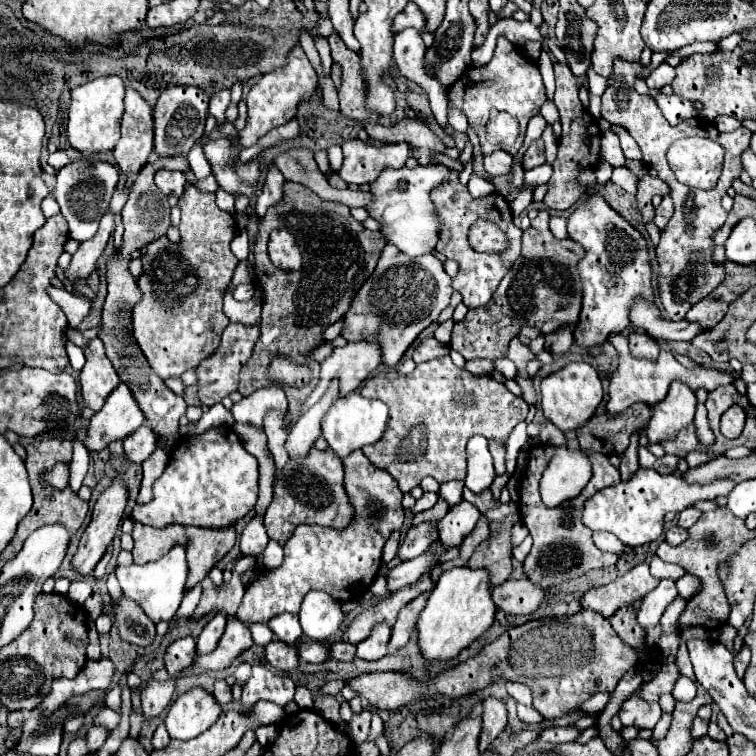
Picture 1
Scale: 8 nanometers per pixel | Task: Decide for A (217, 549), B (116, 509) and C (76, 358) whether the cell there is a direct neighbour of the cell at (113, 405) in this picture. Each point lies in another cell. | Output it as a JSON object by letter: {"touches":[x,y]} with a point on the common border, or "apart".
{"A":"apart","B":"apart","C":"apart"}

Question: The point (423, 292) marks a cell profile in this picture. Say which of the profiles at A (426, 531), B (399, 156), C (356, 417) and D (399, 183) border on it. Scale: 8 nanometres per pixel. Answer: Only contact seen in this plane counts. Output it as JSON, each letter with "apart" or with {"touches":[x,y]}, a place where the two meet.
{"A":"apart","B":"apart","C":"apart","D":{"touches":[407,253]}}

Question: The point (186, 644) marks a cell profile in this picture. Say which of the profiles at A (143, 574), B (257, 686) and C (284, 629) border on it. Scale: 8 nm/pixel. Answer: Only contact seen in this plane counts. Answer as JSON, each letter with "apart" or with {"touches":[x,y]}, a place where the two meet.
{"A":"apart","B":"apart","C":"apart"}

